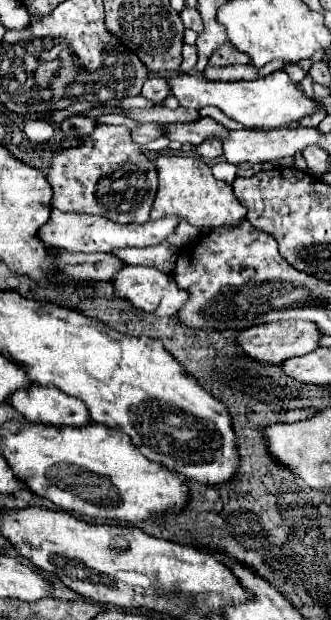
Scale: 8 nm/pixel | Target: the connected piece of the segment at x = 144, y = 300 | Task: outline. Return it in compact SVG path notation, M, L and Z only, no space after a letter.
M126 265L114 277L114 293L128 299L136 309L152 315L176 315L188 301L188 293L180 289L172 275L152 267Z

